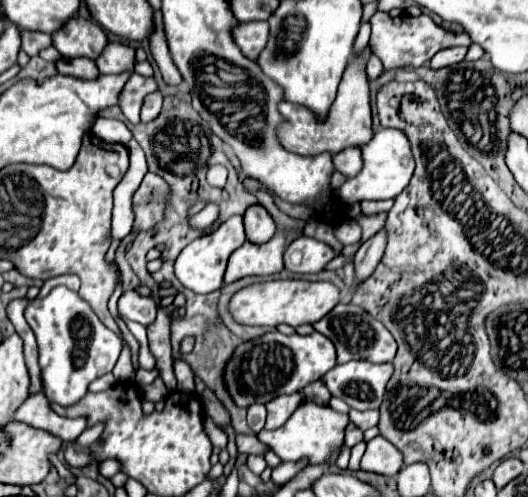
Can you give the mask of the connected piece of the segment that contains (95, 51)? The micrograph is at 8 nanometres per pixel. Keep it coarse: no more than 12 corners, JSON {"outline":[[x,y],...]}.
{"outline":[[74,17],[52,35],[64,57],[98,59],[110,43],[104,29]]}

